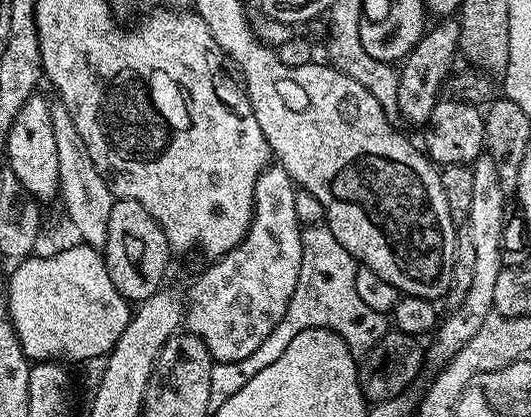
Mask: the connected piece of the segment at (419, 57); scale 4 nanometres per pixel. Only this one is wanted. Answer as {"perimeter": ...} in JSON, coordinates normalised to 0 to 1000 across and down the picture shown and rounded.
{"perimeter":[[[829,43],[821,60],[800,74],[798,89],[768,122],[750,170],[750,245],[746,269],[776,297],[804,300],[810,264],[817,264],[825,233],[853,170],[851,151],[863,144],[866,120],[866,50],[859,43]]]}

